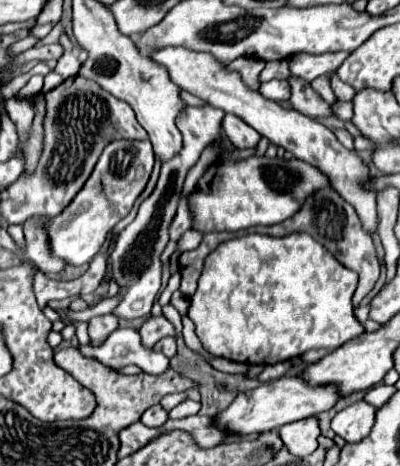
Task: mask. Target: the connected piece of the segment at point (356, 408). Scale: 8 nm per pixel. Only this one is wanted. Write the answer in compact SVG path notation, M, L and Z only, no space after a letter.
M366 401L352 403L350 407L346 407L346 409L336 413L336 417L332 419L332 429L346 443L358 443L372 429L372 425L374 425L374 411L376 411L376 407L368 405Z

